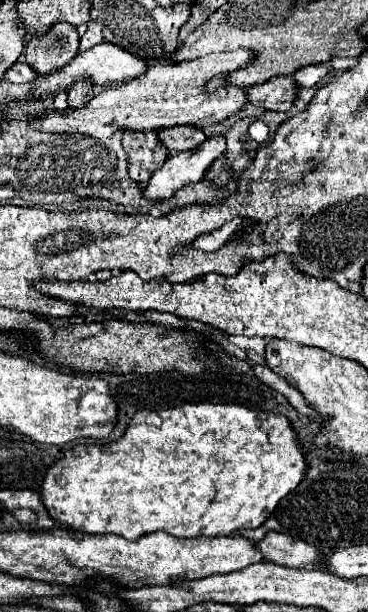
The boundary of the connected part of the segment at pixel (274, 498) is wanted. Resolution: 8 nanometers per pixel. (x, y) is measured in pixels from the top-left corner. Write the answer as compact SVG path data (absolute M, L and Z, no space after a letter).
M195 403L195 405L165 409L165 411L147 411L147 409L137 411L133 415L127 431L117 441L111 441L103 447L99 447L99 445L77 445L71 451L67 449L63 453L63 457L57 459L47 469L45 479L41 483L41 489L39 489L39 495L41 495L41 503L45 505L51 519L55 519L57 523L63 523L75 531L81 531L81 533L113 533L113 535L121 535L121 537L131 539L131 541L139 539L139 535L147 535L153 531L165 531L165 533L179 537L179 539L193 539L199 535L217 537L217 535L235 535L243 529L255 529L255 527L263 525L263 521L273 513L273 509L279 505L279 501L301 483L305 469L307 469L307 465L303 459L303 451L299 449L299 443L295 439L295 433L291 429L287 417L251 411L247 407L233 405L233 403L231 405Z

